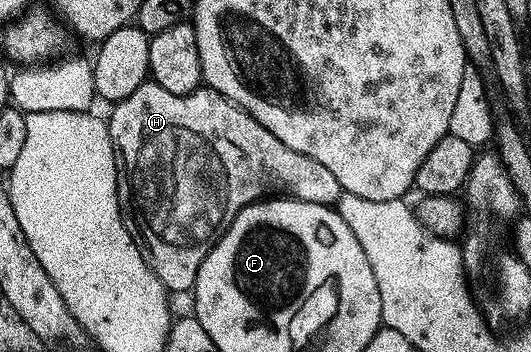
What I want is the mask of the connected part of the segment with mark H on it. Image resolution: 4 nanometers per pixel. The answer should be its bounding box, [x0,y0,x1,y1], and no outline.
[106,79,342,294]

